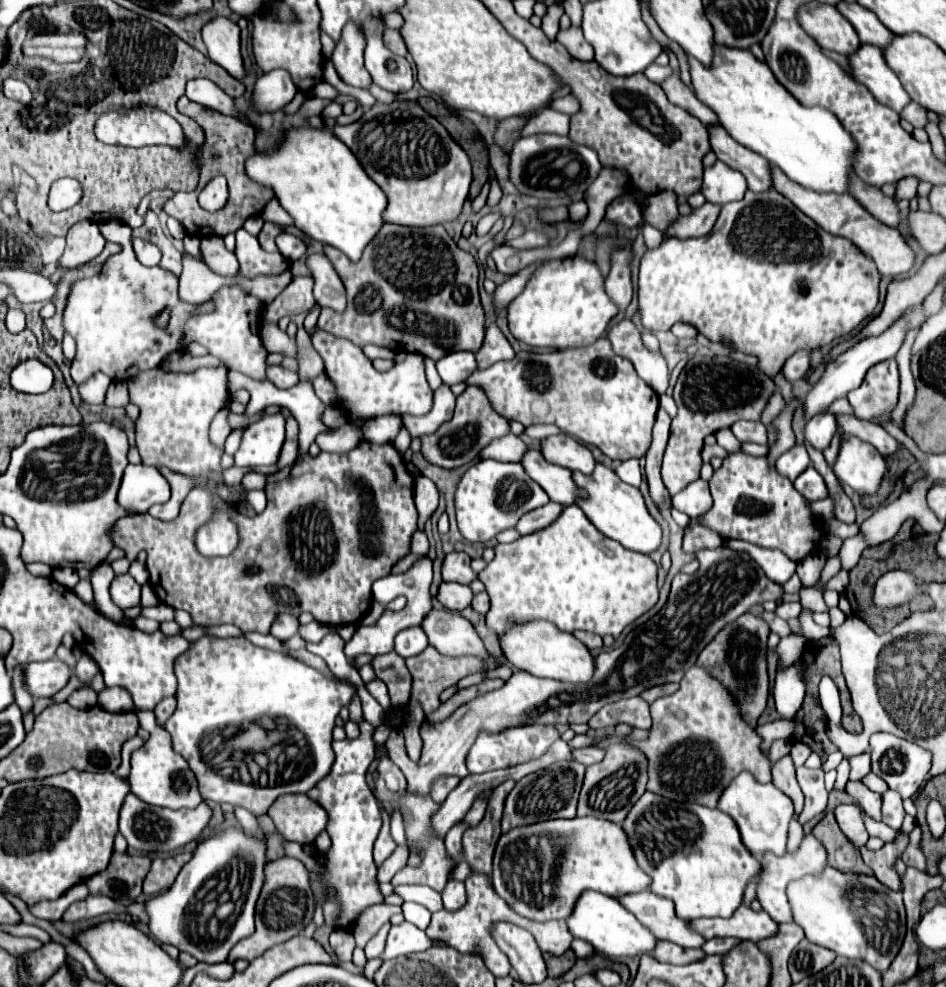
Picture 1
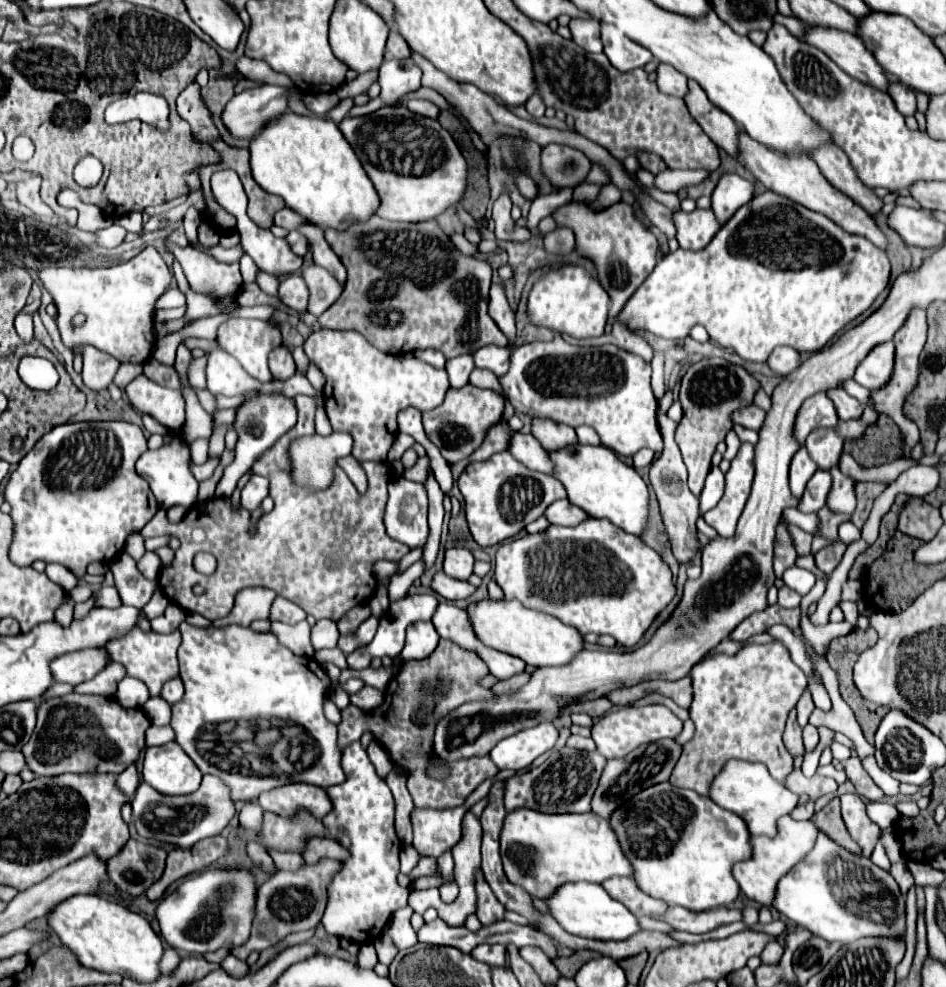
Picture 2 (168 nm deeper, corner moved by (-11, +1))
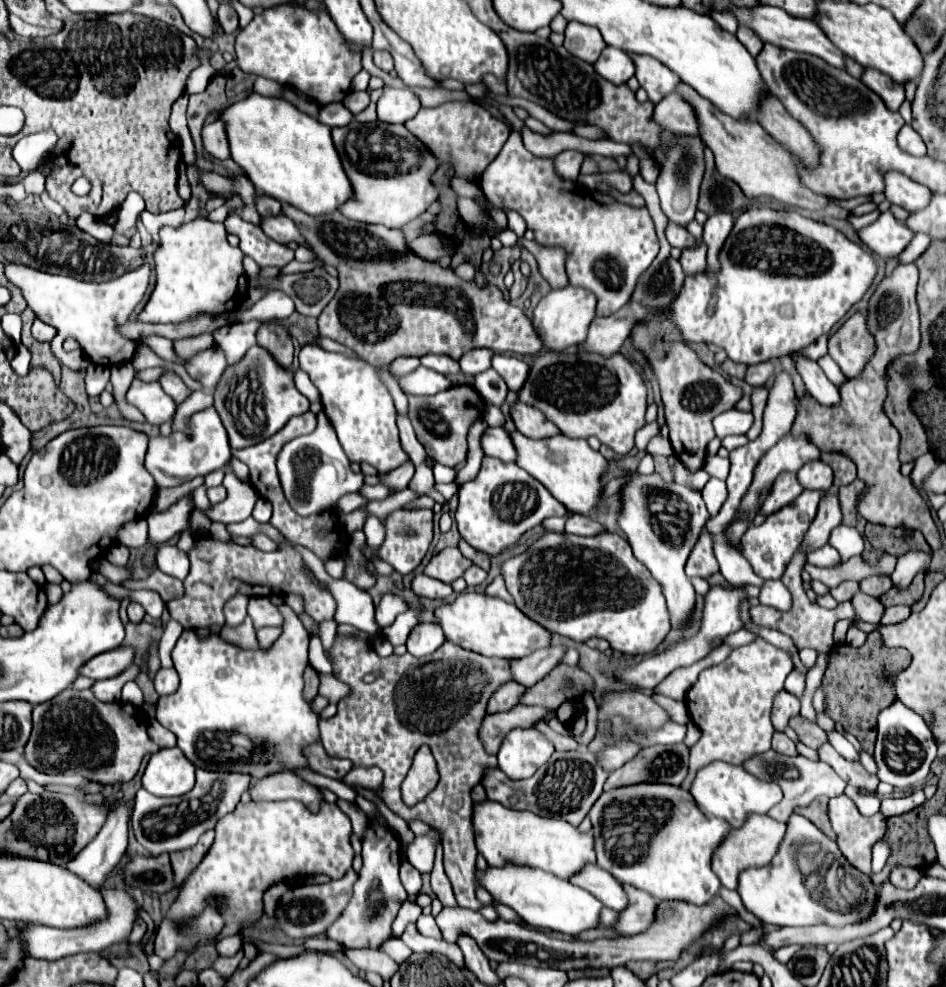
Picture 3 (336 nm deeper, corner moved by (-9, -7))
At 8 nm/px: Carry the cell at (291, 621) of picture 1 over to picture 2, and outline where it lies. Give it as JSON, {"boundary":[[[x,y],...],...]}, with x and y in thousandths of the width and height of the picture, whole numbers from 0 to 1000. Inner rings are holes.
{"boundary":[[[291,606],[289,614],[286,614],[286,628],[293,628],[293,630],[299,630],[299,632],[314,632],[318,628],[322,628],[322,620],[310,612],[308,608],[301,608],[301,606]]]}

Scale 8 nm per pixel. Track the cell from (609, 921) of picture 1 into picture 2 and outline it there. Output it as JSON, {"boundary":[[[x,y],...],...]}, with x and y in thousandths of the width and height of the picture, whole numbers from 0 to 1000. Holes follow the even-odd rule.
{"boundary":[[[625,894],[597,896],[578,912],[578,916],[587,932],[597,940],[597,944],[614,948],[614,950],[656,954],[678,944],[675,932],[659,916],[654,916],[654,912],[646,910],[635,896],[625,896]]]}

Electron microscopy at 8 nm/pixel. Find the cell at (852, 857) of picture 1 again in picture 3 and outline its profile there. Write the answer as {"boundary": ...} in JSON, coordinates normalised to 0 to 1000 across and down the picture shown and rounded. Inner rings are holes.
{"boundary":[[[866,806],[866,809],[859,811],[855,817],[842,819],[840,823],[847,825],[847,827],[851,827],[851,829],[855,829],[872,847],[881,849],[883,843],[881,843],[881,839],[878,839],[878,835],[876,835],[876,829],[874,829],[874,811],[876,811],[876,809]]]}

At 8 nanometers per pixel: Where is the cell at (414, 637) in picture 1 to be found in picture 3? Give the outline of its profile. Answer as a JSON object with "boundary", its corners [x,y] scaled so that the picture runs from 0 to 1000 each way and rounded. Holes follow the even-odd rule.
{"boundary":[[[441,632],[430,646],[430,661],[437,665],[451,665],[458,663],[468,650],[470,644],[462,632]]]}

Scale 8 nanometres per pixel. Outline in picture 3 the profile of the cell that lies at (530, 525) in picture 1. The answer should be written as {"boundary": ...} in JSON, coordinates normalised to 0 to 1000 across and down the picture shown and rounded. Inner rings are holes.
{"boundary":[[[606,523],[597,531],[599,541],[612,541],[612,543],[629,543],[631,539],[637,539],[640,533],[635,533],[631,527],[618,525],[618,523]]]}

